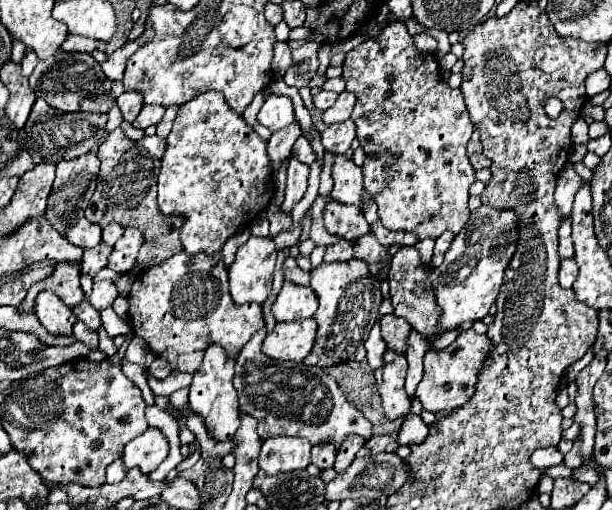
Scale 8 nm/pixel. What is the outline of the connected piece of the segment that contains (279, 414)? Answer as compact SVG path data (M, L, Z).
M263 326L241 350L235 366L235 390L239 394L239 406L259 422L259 436L301 436L311 444L335 442L339 448L347 434L359 434L365 440L371 438L371 422L353 408L345 394L339 390L337 380L325 374L317 366L303 366L295 362L271 360L261 352L261 336L267 334Z

